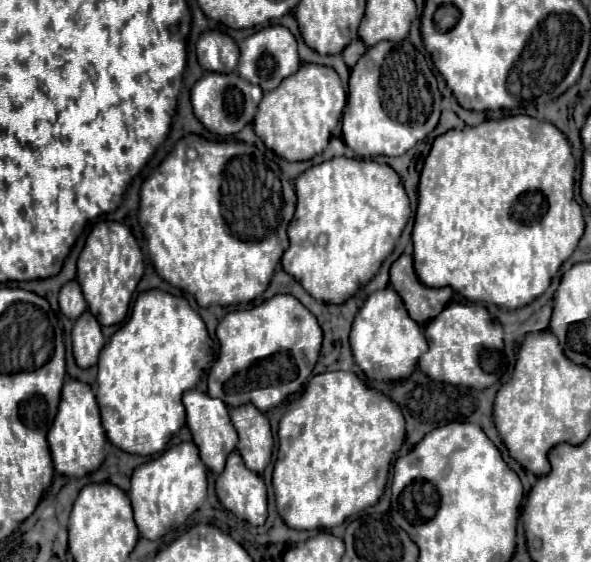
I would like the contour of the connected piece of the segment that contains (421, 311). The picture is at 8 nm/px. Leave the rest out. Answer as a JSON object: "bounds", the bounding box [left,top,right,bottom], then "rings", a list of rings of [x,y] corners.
{"bounds":[391,254,451,326],"rings":[[[401,254],[391,266],[391,286],[403,298],[411,318],[425,326],[435,314],[439,314],[451,300],[451,288],[429,288],[421,284],[413,270],[413,256]]]}

